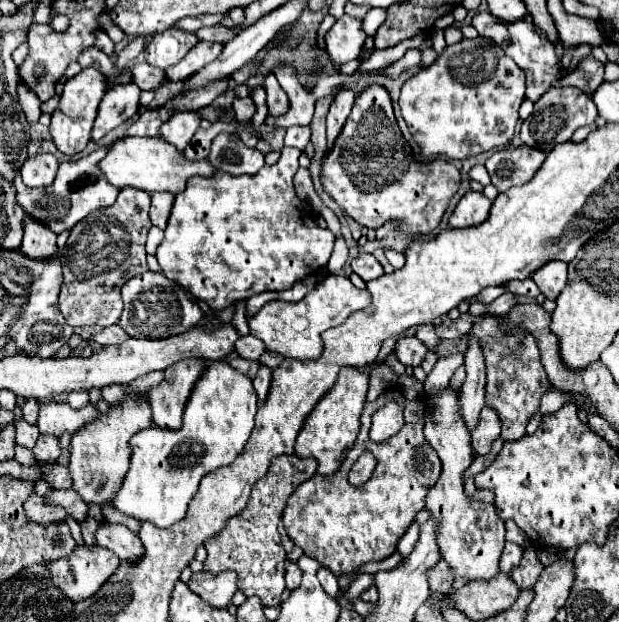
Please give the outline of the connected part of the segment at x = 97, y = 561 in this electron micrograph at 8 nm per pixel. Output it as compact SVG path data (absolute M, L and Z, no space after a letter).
M78 545L76 551L70 557L48 563L50 573L54 577L54 585L66 597L70 597L74 603L92 597L116 573L118 565L120 565L120 559L114 553L110 553L108 549L104 549L104 547L88 547L88 545Z

